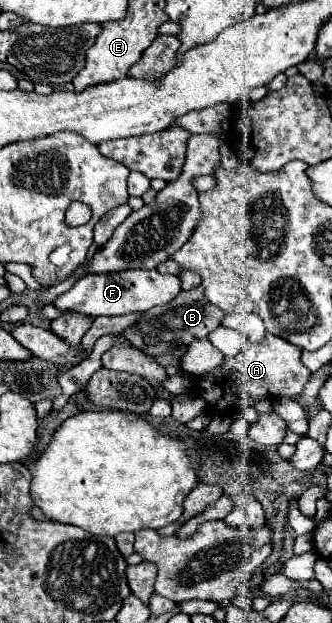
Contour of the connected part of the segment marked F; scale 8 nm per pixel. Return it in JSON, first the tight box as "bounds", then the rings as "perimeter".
{"bounds":[55,269,181,315],"perimeter":[[[125,269],[117,273],[89,273],[81,277],[67,293],[63,293],[55,305],[61,311],[79,311],[85,315],[125,315],[143,313],[155,305],[165,305],[181,293],[181,281],[177,275],[163,275],[157,269]]]}

